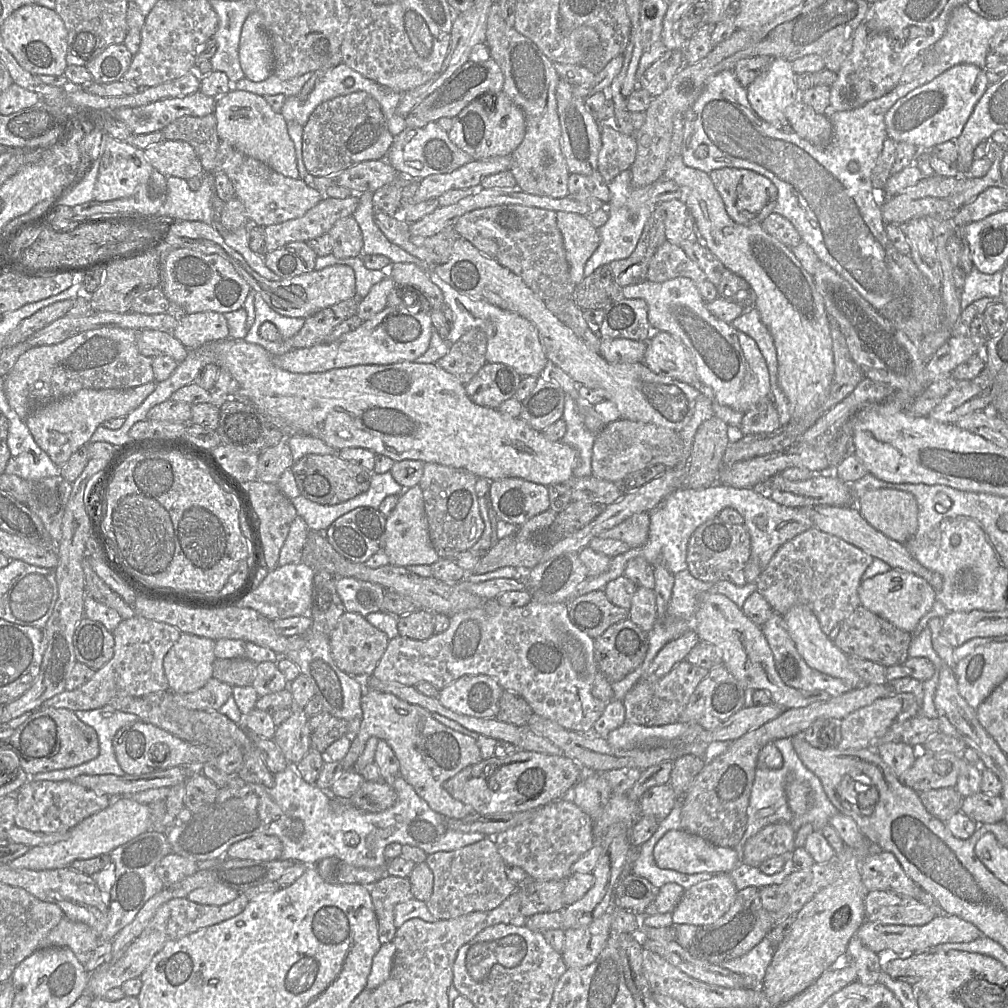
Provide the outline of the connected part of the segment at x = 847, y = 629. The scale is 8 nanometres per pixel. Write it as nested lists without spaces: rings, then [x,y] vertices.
[[[861,604],[840,624],[835,645],[847,656],[875,662],[883,667],[903,665],[909,658],[908,648],[912,634],[874,614]]]

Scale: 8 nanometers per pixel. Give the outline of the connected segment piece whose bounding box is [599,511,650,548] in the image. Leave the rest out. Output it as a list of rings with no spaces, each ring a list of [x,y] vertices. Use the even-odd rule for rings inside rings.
[[[649,511],[634,514],[620,524],[600,533],[599,537],[621,540],[630,548],[643,546],[649,537],[650,513]]]

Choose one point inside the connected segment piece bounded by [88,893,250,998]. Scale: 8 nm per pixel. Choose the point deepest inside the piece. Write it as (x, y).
(179, 917)

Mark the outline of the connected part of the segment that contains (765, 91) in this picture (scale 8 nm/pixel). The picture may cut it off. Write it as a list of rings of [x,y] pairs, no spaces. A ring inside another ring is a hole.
[[[773,58],[768,68],[746,88],[755,113],[765,122],[780,128],[788,124],[785,111],[800,100],[791,62]]]

